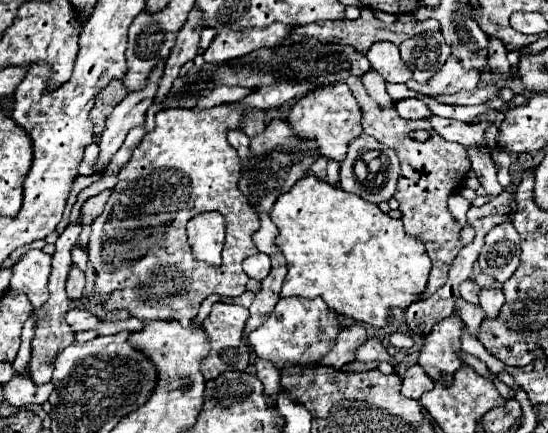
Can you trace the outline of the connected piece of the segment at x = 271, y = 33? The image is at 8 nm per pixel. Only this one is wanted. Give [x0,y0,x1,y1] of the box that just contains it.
[205,22,291,66]

